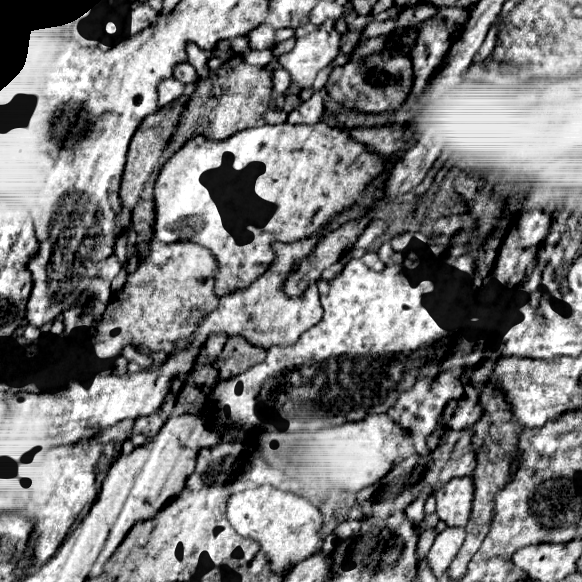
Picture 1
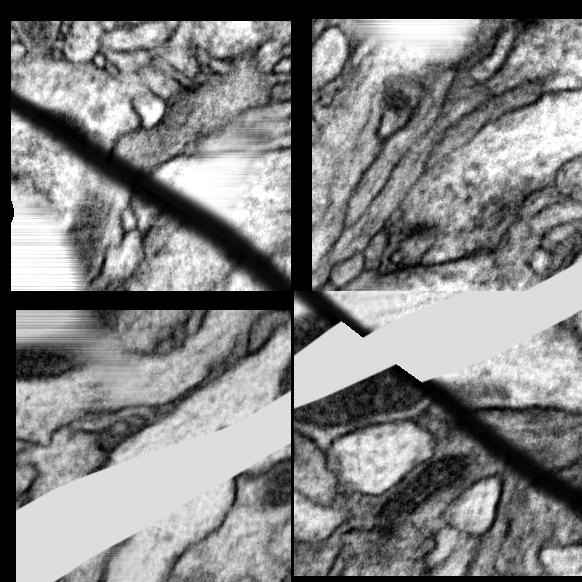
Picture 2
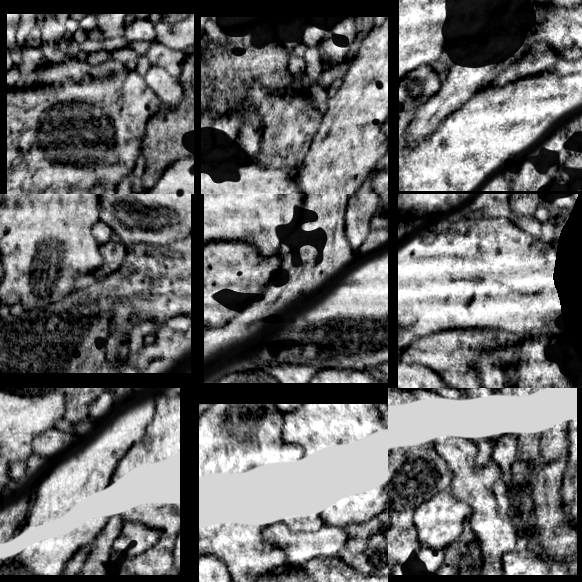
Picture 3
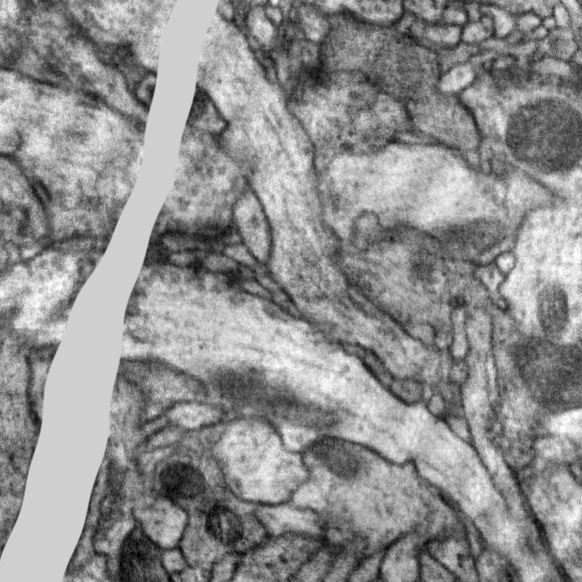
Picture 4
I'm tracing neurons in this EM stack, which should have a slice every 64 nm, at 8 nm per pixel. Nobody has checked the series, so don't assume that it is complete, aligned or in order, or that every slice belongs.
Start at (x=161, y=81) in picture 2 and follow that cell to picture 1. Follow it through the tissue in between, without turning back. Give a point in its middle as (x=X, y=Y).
(x=184, y=72)

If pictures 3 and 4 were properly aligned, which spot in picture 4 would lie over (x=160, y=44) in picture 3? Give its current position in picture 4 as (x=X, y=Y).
(x=455, y=45)

